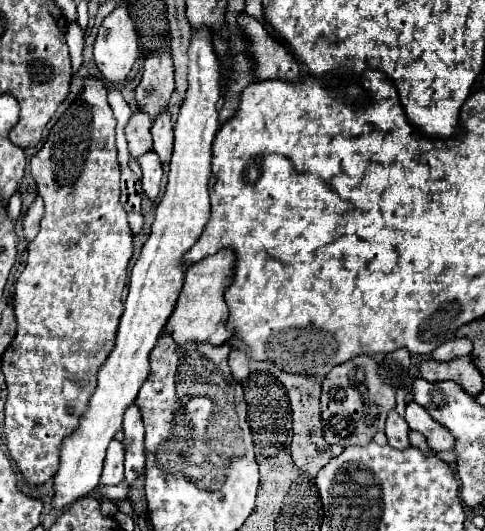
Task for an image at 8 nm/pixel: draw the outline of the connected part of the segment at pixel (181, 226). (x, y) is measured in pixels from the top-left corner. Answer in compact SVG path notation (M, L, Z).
M192 31L190 41L190 67L188 81L190 89L186 101L180 109L174 127L174 155L170 161L168 183L162 201L156 207L156 221L152 225L150 237L142 247L140 259L136 261L130 275L130 289L124 301L124 313L120 317L116 343L104 365L98 371L98 385L90 397L86 413L80 417L78 429L62 439L60 445L60 467L54 475L54 495L52 507L64 509L76 499L88 495L96 489L102 473L102 463L106 457L106 447L114 439L116 431L122 429L122 417L126 407L136 399L142 383L150 373L150 351L156 345L170 313L174 311L176 299L184 285L184 253L198 241L204 225L210 217L210 161L212 143L218 131L218 111L216 103L220 99L220 61L212 47L210 31Z

